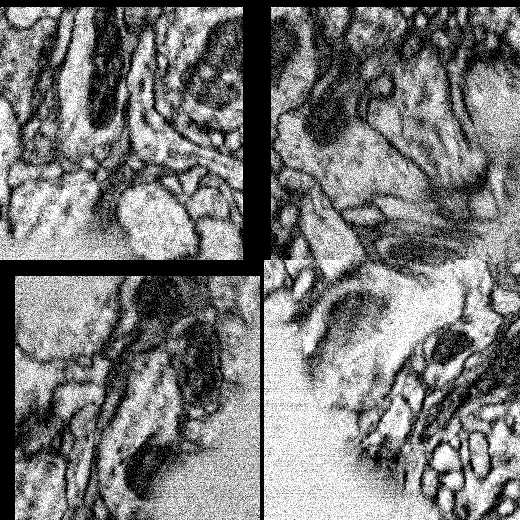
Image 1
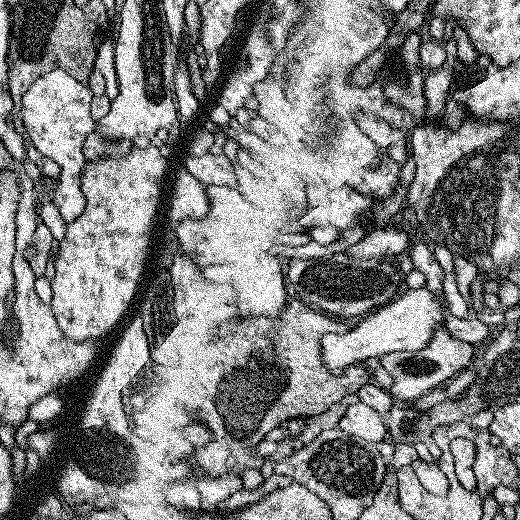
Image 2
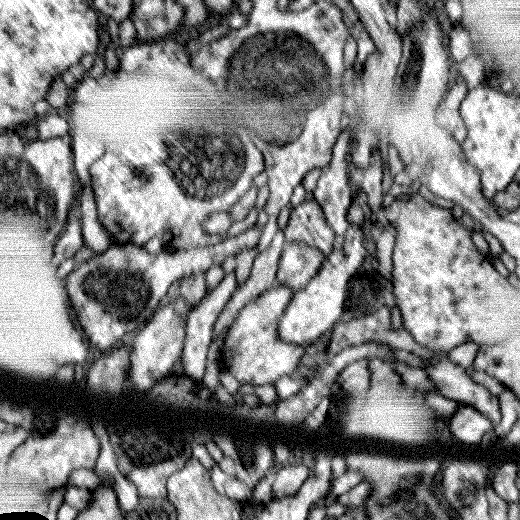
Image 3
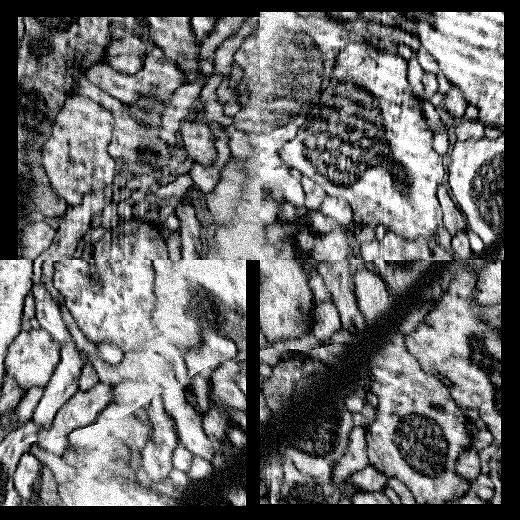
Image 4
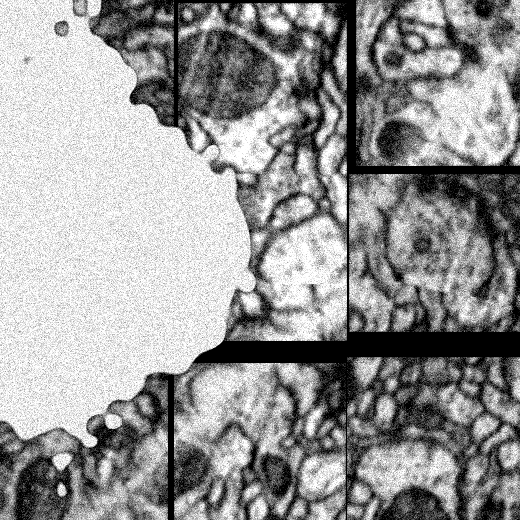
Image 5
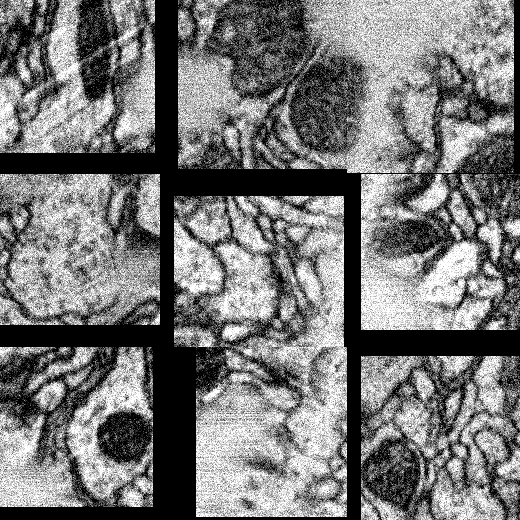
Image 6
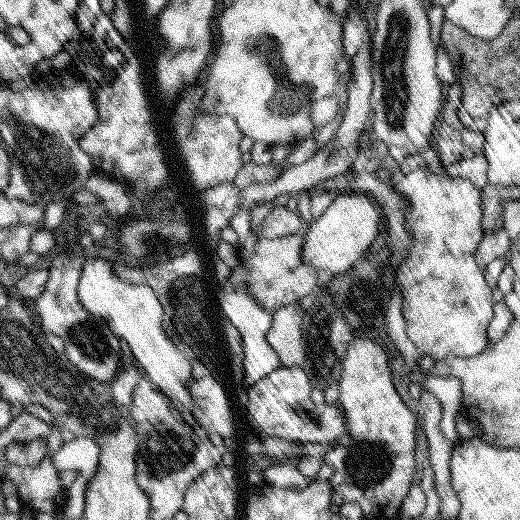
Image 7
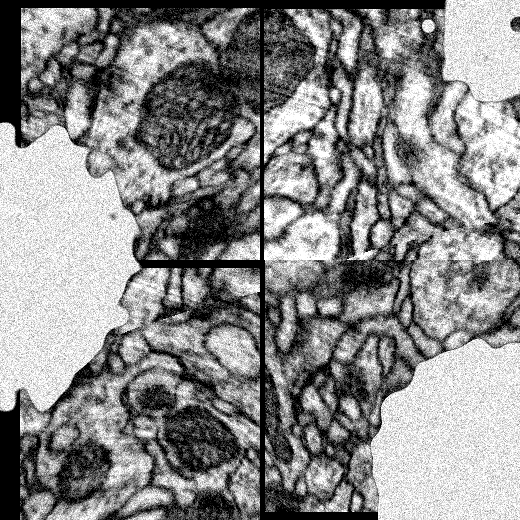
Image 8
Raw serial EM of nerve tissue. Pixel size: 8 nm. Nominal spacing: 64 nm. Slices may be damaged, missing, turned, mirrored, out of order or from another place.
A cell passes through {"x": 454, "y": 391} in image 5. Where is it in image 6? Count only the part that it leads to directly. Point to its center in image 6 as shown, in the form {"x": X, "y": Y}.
{"x": 49, "y": 396}

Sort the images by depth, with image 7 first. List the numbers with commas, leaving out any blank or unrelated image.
7, 1, 2, 6, 3, 8, 4, 5

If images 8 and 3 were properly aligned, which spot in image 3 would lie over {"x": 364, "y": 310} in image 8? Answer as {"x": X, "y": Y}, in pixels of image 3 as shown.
{"x": 347, "y": 339}

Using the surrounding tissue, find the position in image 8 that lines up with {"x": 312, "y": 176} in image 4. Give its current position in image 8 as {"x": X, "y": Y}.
{"x": 208, "y": 158}

